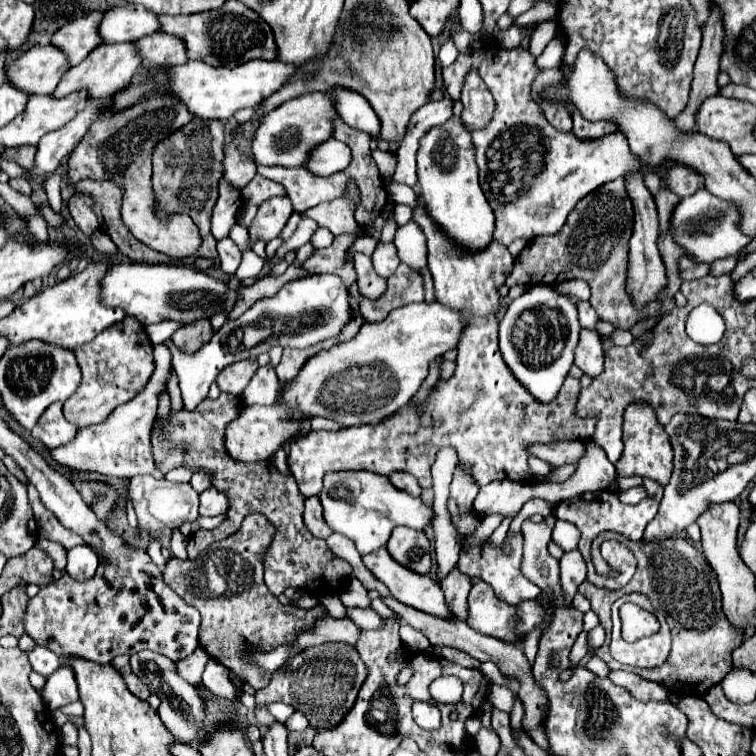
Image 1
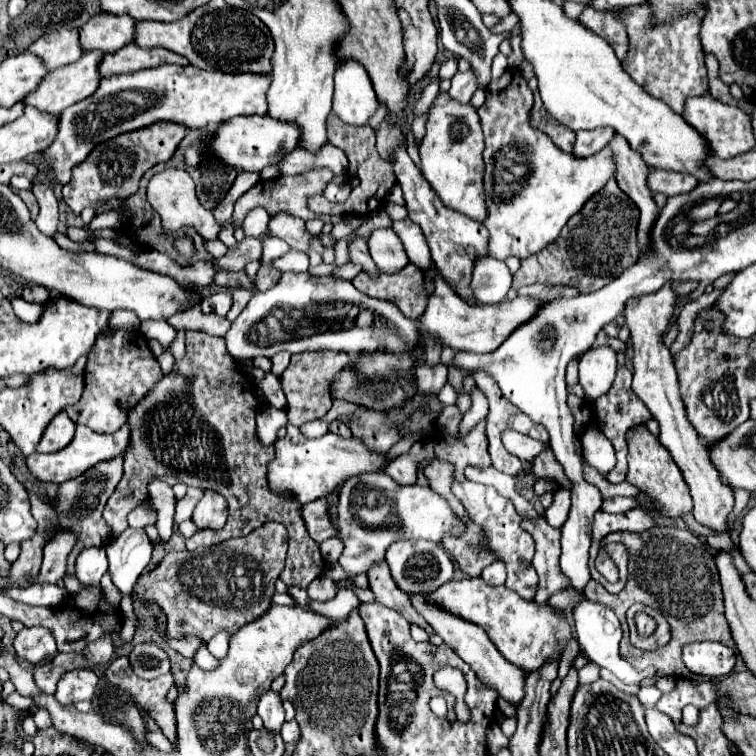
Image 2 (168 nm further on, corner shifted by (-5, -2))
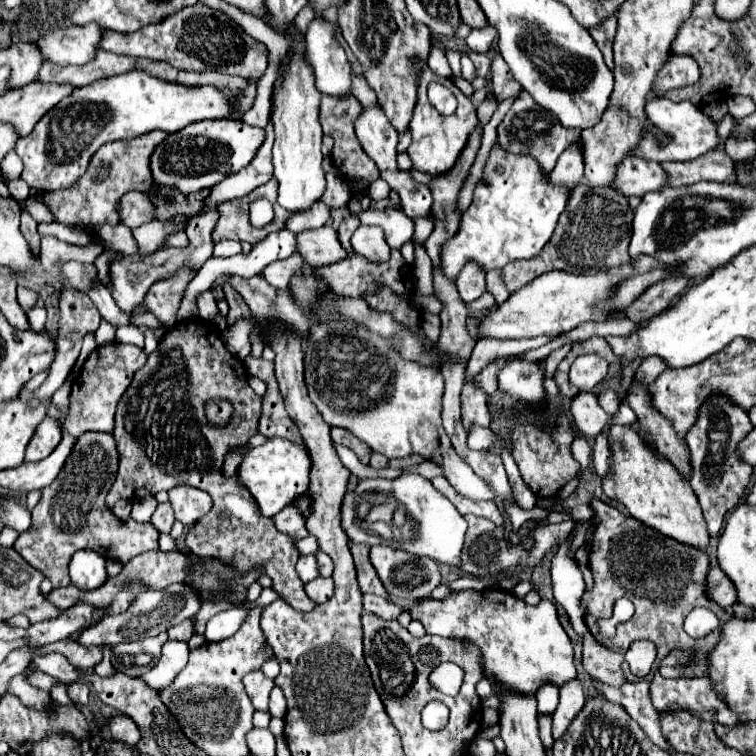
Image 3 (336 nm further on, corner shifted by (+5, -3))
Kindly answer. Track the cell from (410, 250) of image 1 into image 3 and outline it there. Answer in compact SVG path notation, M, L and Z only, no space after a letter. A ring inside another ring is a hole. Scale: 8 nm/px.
M368 209L360 213L362 225L378 225L384 229L386 243L392 249L400 249L414 235L414 223L410 217L402 215L400 209Z

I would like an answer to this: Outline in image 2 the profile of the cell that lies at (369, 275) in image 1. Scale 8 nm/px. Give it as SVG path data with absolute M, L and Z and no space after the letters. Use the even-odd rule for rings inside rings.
M358 238L358 240L354 240L350 244L350 260L360 264L362 270L366 274L370 274L370 278L378 278L380 276L380 272L376 270L376 264L372 262L372 256L368 254L368 244L362 238Z

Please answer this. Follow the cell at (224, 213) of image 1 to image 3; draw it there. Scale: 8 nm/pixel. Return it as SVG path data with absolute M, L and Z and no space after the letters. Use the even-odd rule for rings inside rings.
M220 241L214 247L214 257L232 257L236 253L242 253L242 249L238 249L238 241Z

